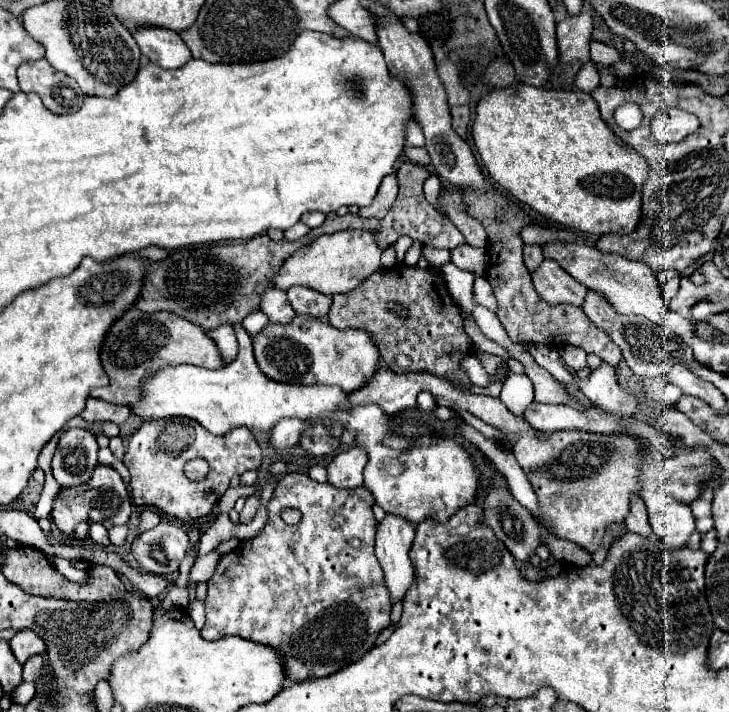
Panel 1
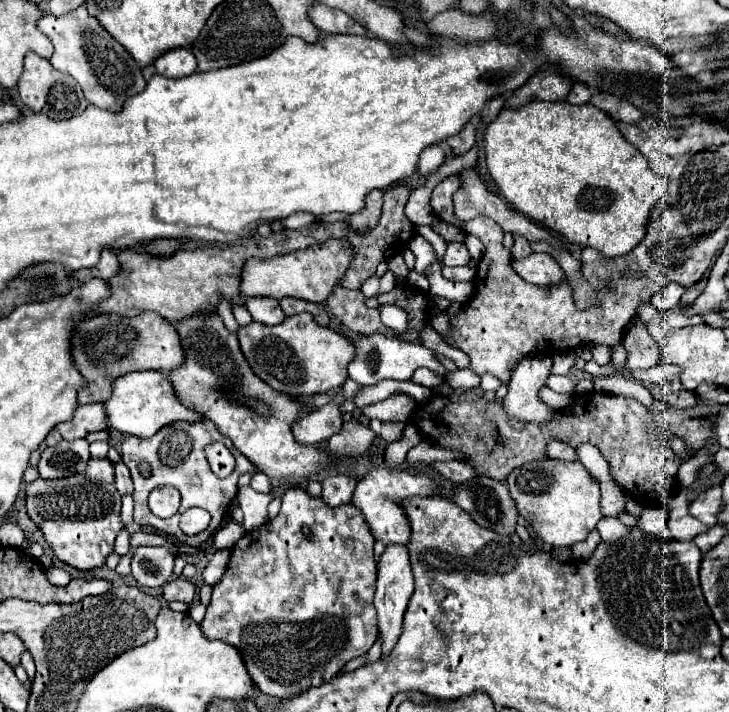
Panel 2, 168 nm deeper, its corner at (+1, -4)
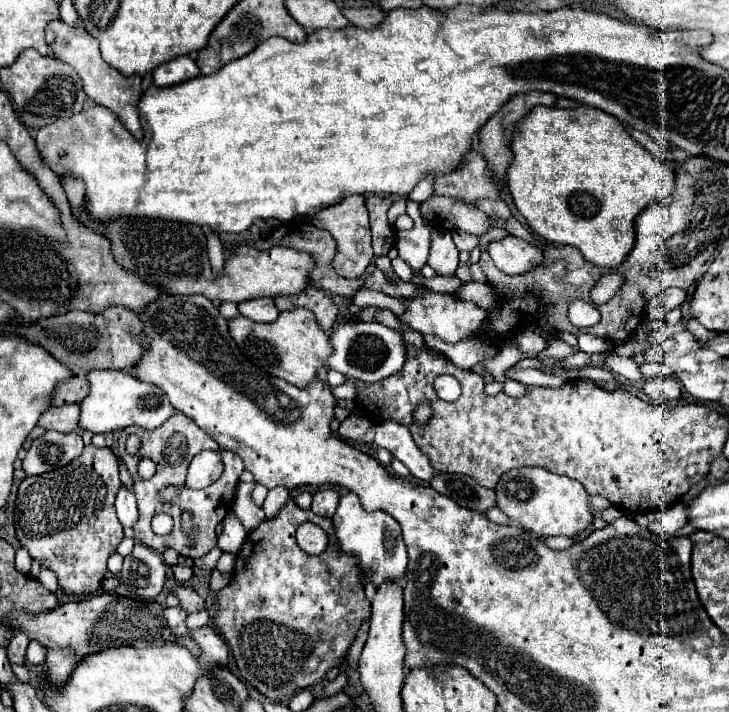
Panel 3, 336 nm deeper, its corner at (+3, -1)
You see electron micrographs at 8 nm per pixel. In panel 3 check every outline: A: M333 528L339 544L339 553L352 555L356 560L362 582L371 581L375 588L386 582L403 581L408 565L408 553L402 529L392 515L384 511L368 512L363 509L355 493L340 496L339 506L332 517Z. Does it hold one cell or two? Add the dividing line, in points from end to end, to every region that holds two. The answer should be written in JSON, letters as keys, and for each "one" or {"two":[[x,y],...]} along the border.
{"A":"one"}

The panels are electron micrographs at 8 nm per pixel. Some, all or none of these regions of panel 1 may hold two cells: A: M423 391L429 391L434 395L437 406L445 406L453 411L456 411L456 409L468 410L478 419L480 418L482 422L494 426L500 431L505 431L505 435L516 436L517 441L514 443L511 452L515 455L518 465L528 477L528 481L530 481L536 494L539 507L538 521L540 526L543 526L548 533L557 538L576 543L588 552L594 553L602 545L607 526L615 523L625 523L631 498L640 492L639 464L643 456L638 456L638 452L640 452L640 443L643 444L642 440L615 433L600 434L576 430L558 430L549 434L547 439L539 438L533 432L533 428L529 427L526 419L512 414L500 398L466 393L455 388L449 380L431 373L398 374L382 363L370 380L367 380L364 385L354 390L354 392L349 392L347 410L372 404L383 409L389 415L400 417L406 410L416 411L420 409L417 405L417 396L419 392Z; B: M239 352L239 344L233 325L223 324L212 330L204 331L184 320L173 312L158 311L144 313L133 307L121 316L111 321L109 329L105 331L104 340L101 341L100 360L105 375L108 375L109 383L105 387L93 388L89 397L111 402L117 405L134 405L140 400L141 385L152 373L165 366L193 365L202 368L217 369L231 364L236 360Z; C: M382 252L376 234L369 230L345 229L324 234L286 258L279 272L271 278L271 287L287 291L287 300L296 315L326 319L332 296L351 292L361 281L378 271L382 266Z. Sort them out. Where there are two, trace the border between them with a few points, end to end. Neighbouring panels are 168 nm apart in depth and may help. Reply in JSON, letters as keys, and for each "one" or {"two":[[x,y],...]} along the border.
{"A":"one","B":{"two":[[206,331],[205,333],[218,349],[219,356],[225,364]]},"C":{"two":[[286,290],[296,284],[310,287],[331,296]]}}

